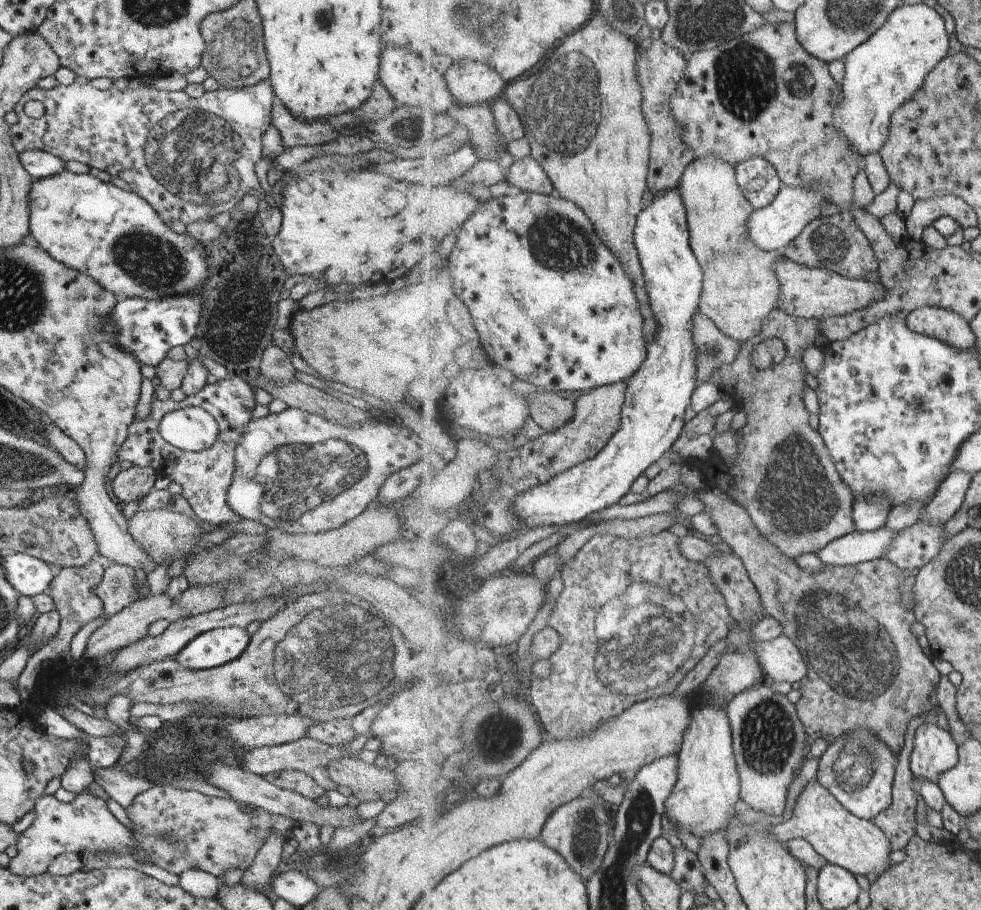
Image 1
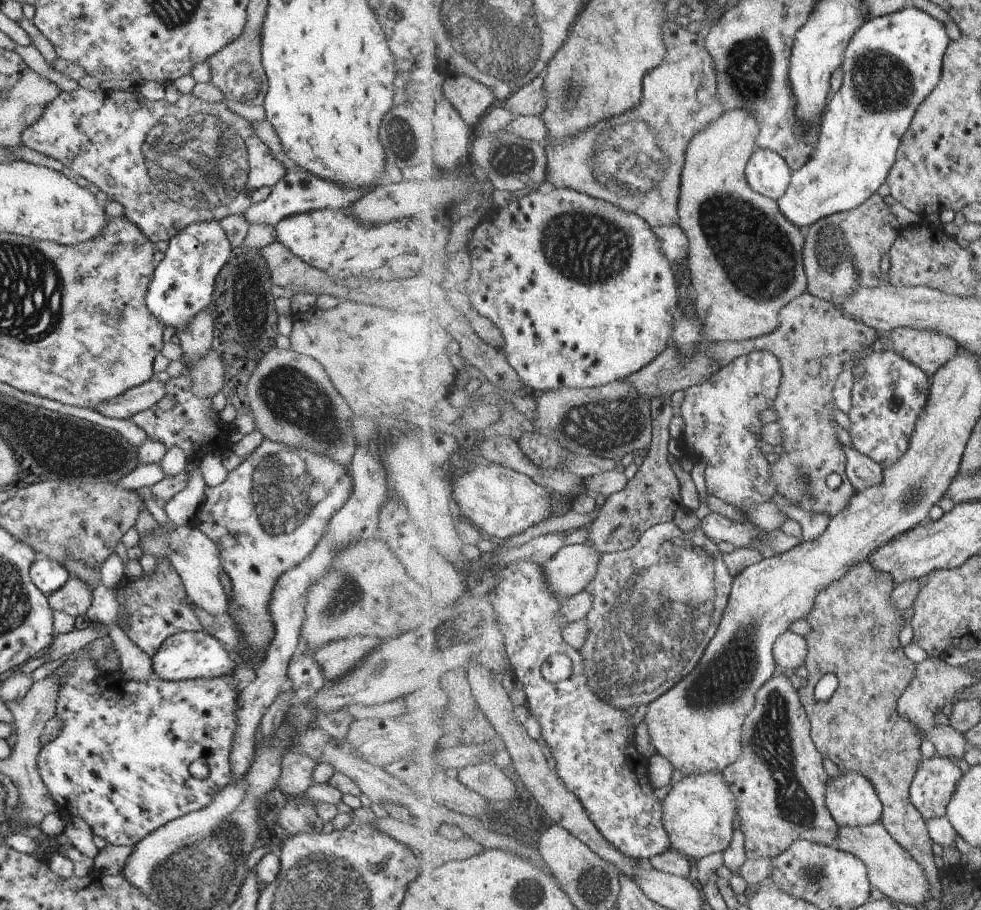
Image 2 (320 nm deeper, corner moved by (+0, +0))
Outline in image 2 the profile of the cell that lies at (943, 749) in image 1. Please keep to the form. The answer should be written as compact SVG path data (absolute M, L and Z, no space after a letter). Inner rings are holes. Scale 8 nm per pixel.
M935 754L923 760L921 767L918 768L918 772L914 776L914 783L910 788L910 799L927 821L946 816L947 807L954 798L963 775L957 764L953 764L951 760L947 760L941 755Z

